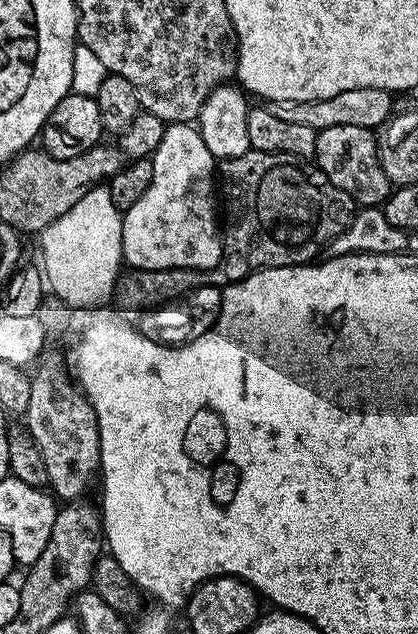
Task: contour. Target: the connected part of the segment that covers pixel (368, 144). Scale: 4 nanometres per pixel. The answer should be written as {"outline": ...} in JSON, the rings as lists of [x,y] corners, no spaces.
{"outline":[[[328,126],[321,129],[314,138],[312,160],[313,163],[318,165],[318,169],[328,178],[328,182],[332,182],[332,186],[340,186],[340,190],[344,190],[344,194],[348,194],[354,199],[355,205],[381,205],[392,191],[391,182],[380,166],[378,142],[375,133],[364,126]]]}

